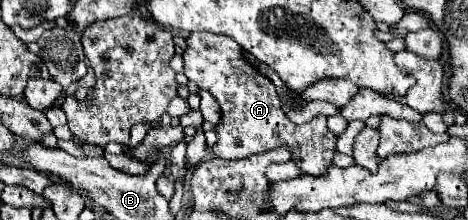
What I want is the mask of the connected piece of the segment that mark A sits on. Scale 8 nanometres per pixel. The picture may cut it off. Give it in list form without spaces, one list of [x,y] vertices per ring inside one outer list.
[[[192,33],[186,39],[182,59],[184,75],[198,83],[198,87],[208,89],[222,109],[222,119],[214,129],[218,137],[212,147],[214,157],[222,161],[248,159],[250,155],[266,153],[276,147],[288,147],[292,151],[290,161],[294,161],[308,175],[320,175],[332,163],[336,153],[336,135],[328,129],[327,117],[318,115],[302,125],[292,123],[280,107],[274,83],[242,57],[242,49],[230,37]]]

